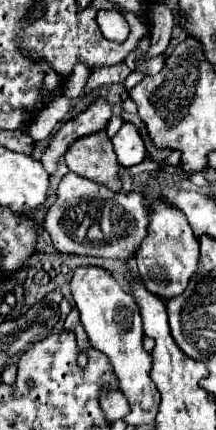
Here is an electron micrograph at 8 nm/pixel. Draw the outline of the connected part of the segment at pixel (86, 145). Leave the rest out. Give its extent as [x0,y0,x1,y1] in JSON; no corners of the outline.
[64,131,122,191]

